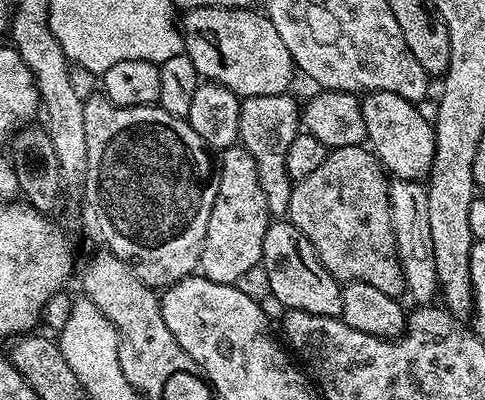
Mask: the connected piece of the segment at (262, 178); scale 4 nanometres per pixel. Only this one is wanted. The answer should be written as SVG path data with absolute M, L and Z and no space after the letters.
M292 94L264 95L263 97L244 96L239 109L239 133L237 138L240 146L251 153L255 165L259 169L259 185L263 185L263 193L267 197L269 214L281 217L289 210L293 183L287 173L287 149L291 149L291 141L299 133L303 123L303 115L299 103L292 99Z

